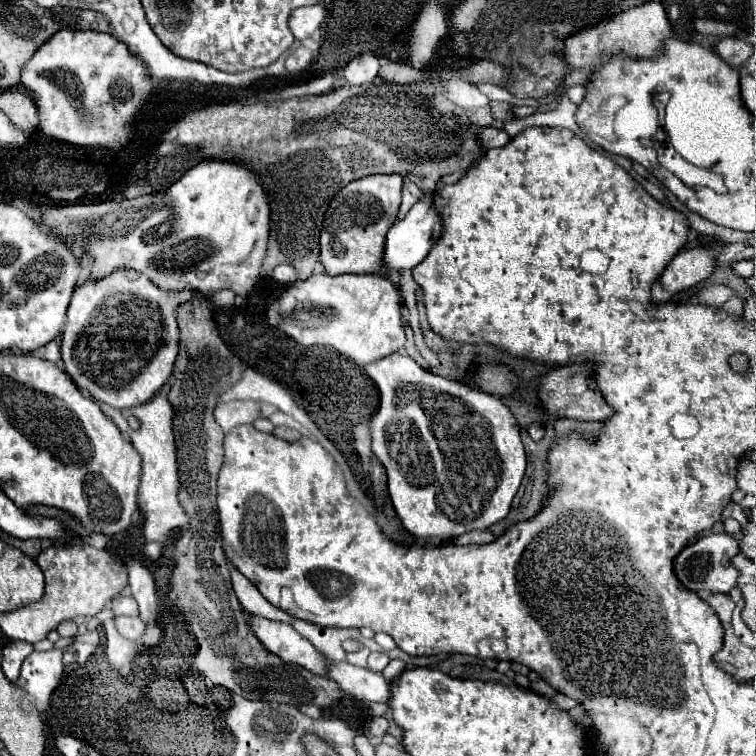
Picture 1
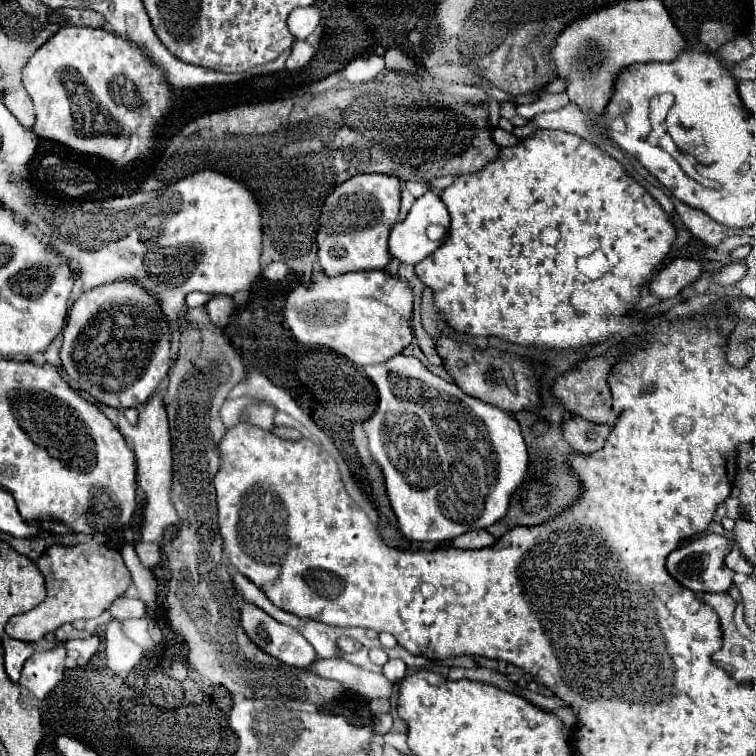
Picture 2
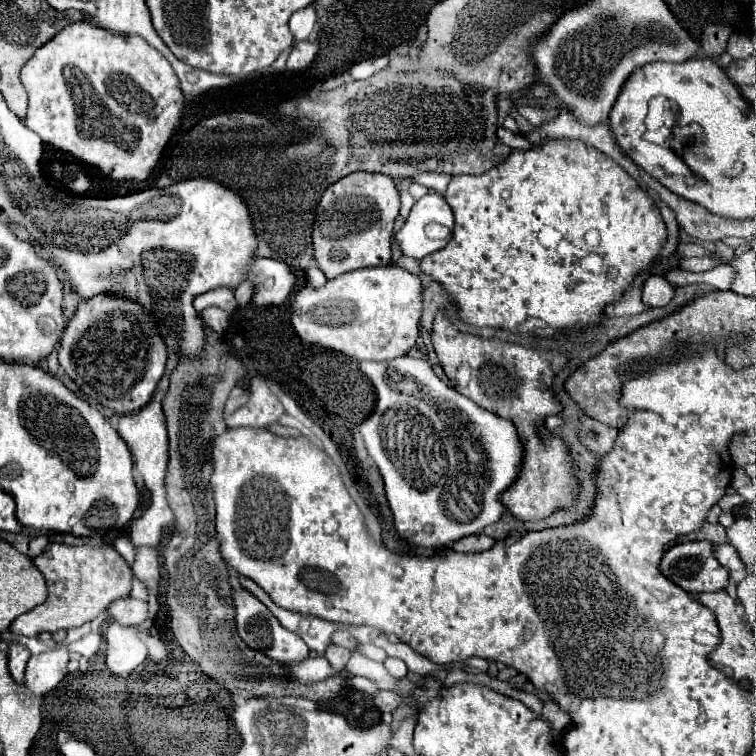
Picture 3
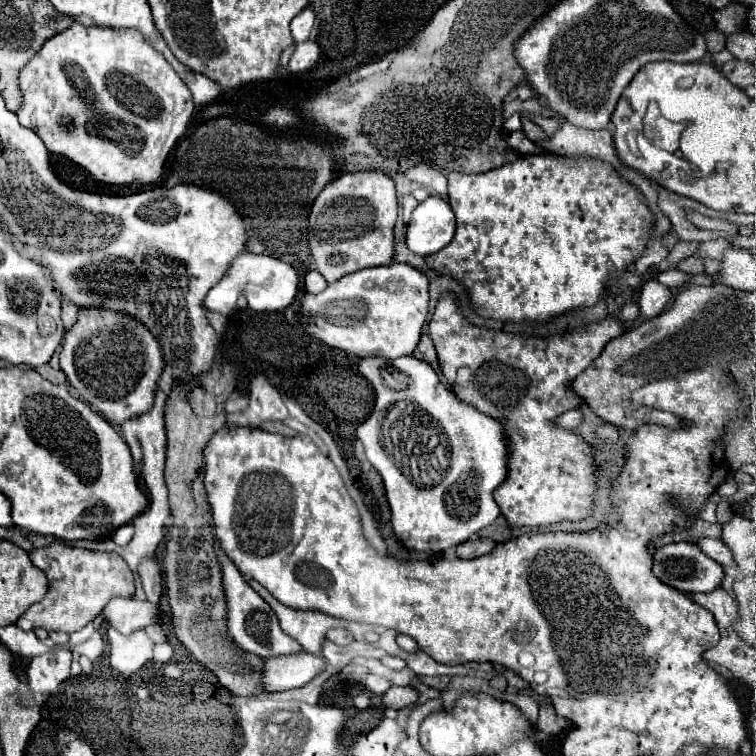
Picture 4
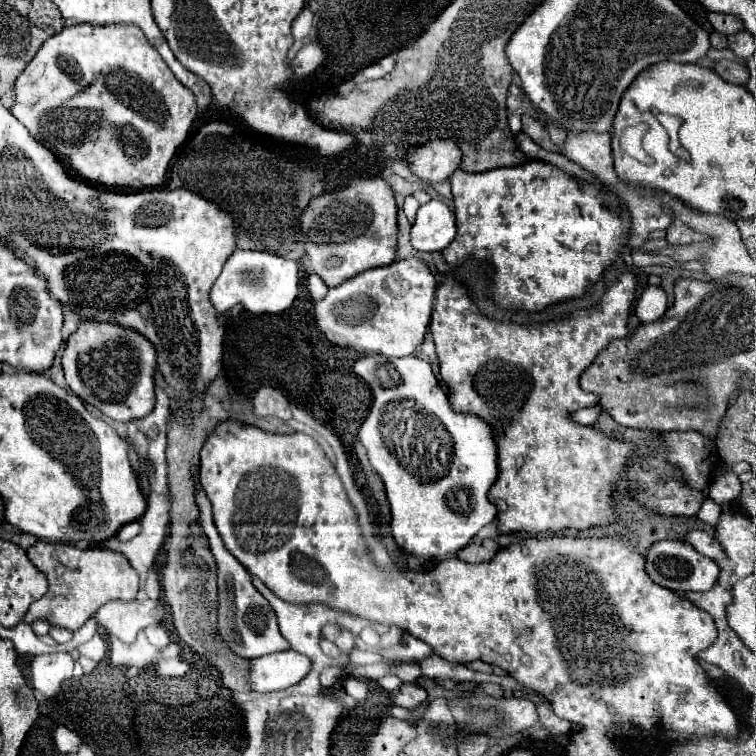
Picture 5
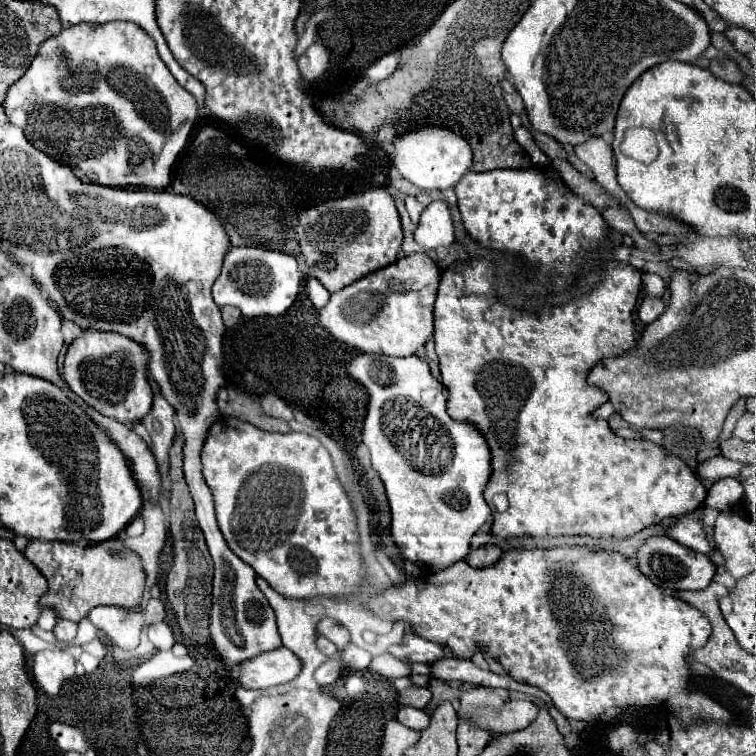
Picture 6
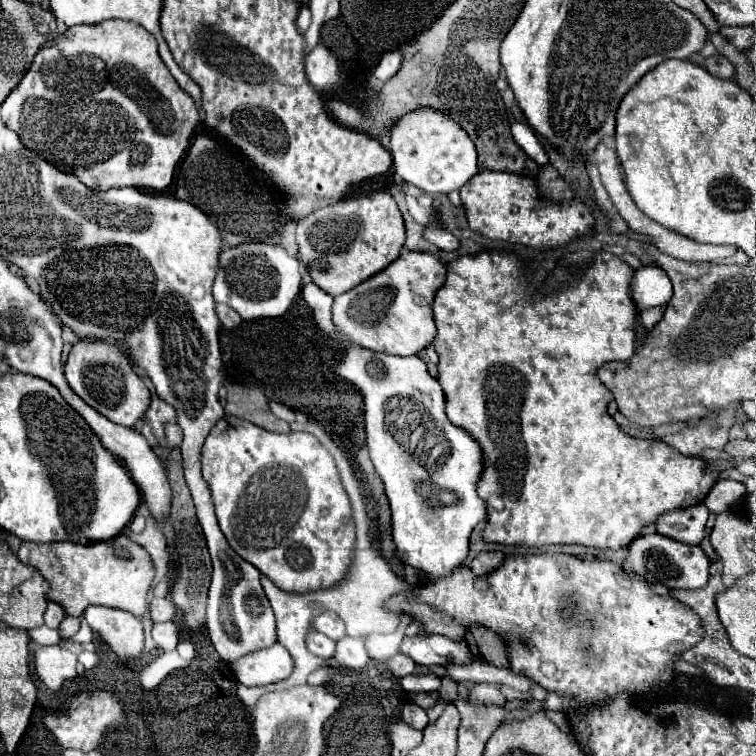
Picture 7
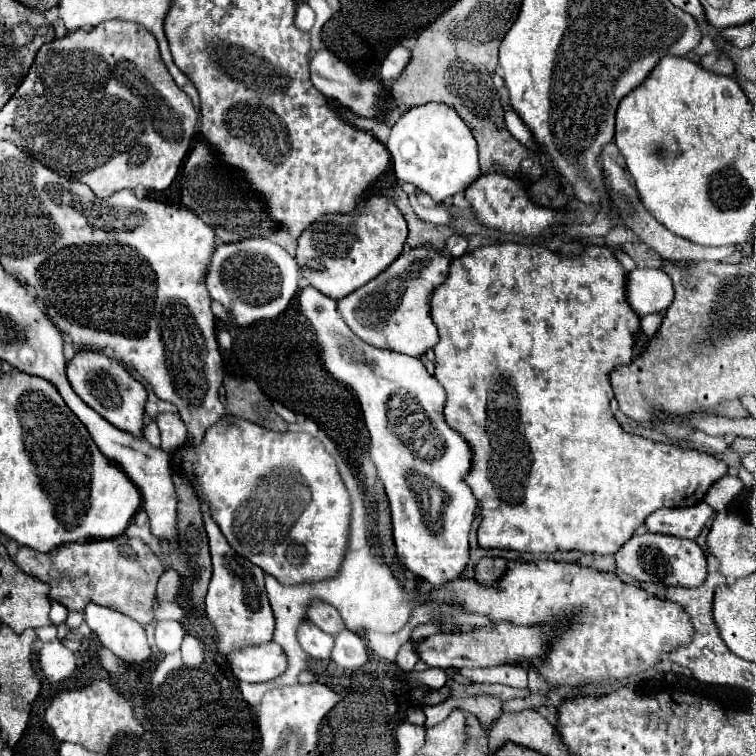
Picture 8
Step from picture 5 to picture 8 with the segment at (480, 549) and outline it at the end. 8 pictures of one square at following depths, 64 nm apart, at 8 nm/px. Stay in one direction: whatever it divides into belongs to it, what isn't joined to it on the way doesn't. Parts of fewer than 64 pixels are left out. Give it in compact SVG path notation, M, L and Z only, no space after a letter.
M484 556L476 562L474 572L476 572L476 580L480 584L494 584L506 570L506 560L498 558L498 556Z

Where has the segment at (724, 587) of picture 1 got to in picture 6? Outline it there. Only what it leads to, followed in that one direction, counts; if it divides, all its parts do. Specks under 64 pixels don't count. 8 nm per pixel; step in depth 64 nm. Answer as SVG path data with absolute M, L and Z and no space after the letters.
M654 536L648 538L638 554L636 554L636 562L638 568L642 570L644 576L648 576L656 586L666 588L666 590L702 590L708 588L714 574L716 574L716 566L712 564L712 560L700 552L694 552L686 546L682 546L680 542L668 538L668 536Z

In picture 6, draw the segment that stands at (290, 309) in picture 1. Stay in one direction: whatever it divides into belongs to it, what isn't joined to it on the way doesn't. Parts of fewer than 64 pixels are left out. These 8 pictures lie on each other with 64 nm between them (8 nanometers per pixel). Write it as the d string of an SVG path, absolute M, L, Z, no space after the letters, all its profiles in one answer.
M426 254L402 256L396 262L334 292L328 304L320 310L320 322L334 340L360 352L412 356L432 334L432 306L438 282L440 270Z

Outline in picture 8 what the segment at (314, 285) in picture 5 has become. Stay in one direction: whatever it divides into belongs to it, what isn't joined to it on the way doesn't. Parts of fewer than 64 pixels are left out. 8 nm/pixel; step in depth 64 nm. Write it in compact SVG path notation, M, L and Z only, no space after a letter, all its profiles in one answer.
M306 286L298 294L298 306L314 328L316 342L322 348L322 358L328 372L358 394L364 422L370 432L370 458L378 468L378 476L386 488L392 510L394 544L398 550L398 558L408 570L412 570L416 576L424 578L432 586L440 586L462 576L468 564L468 534L474 518L480 512L480 506L470 486L466 484L466 474L470 474L472 470L474 452L472 446L448 426L442 414L444 388L434 376L428 374L420 358L380 350L354 336L336 312L336 300L324 296L314 286Z

